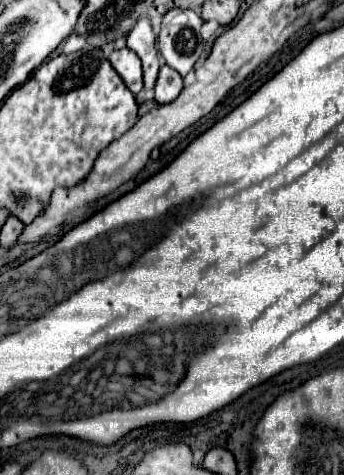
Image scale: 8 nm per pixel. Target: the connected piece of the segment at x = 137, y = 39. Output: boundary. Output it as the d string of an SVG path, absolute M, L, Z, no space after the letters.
M141 18L135 24L135 30L131 30L131 34L127 34L127 48L133 50L143 64L145 90L153 90L157 72L159 72L159 60L157 60L157 48L155 48L155 34L151 30L149 20Z

